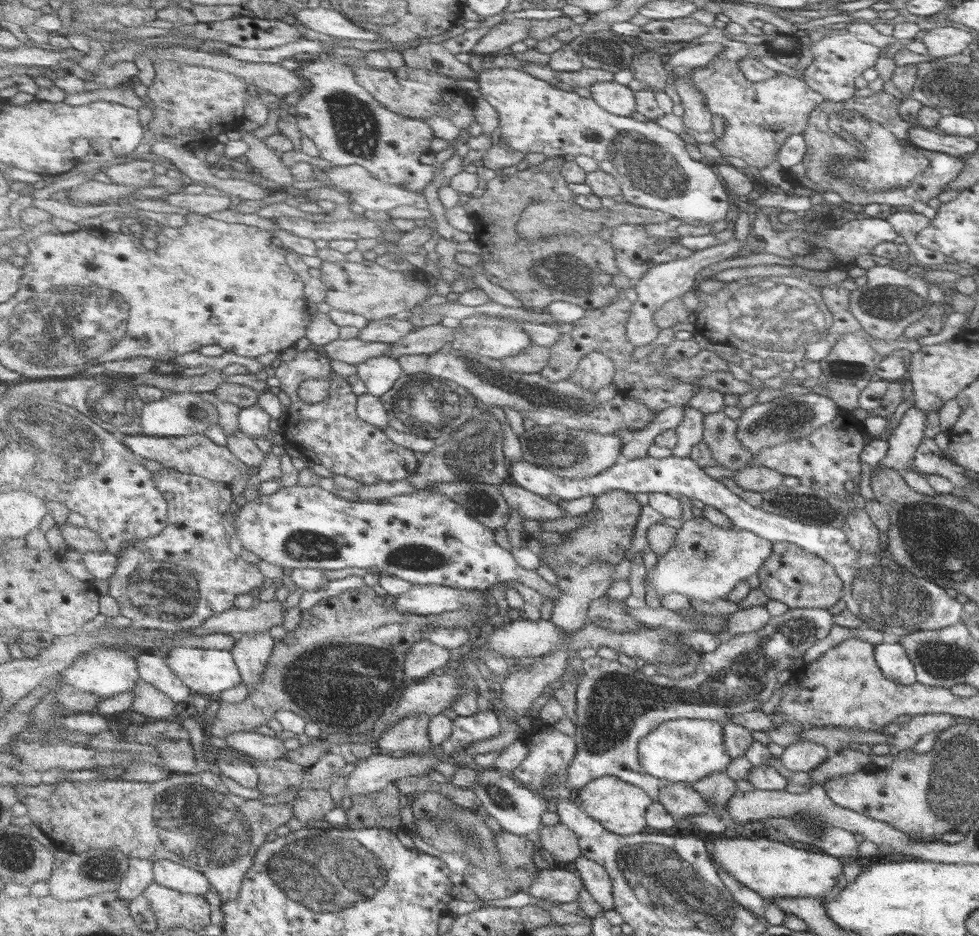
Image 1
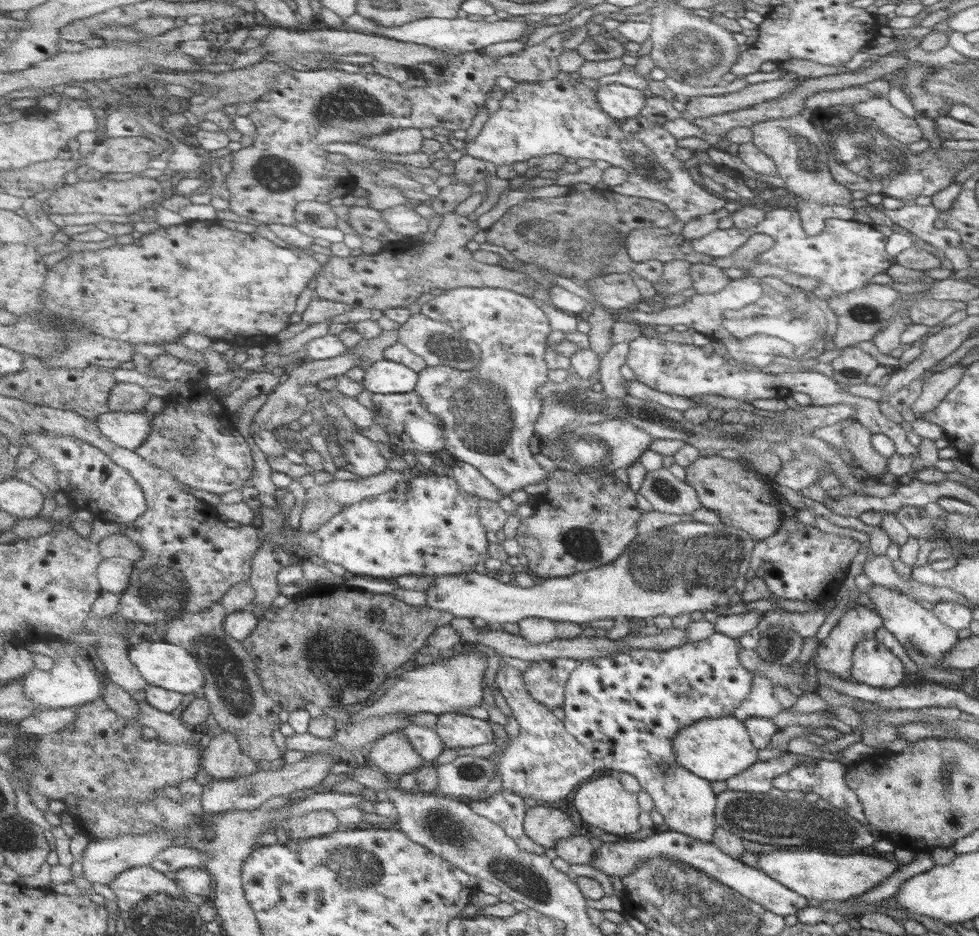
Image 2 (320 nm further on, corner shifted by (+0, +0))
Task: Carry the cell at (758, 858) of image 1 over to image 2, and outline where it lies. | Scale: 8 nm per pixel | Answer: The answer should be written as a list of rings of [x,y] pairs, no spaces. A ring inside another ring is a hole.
[[[782,850],[759,854],[758,866],[762,872],[777,879],[790,890],[804,898],[820,901],[845,901],[861,896],[879,884],[883,884],[897,872],[892,860],[866,856],[864,852],[854,854],[822,853],[818,850]]]

